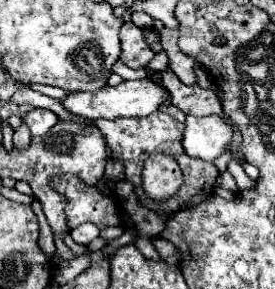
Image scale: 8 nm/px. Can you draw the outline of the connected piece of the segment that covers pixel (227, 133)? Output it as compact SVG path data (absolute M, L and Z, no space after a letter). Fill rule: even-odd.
M188 115L182 145L186 155L214 163L216 157L226 153L226 147L232 141L232 137L234 131L224 119L214 115L208 117Z

